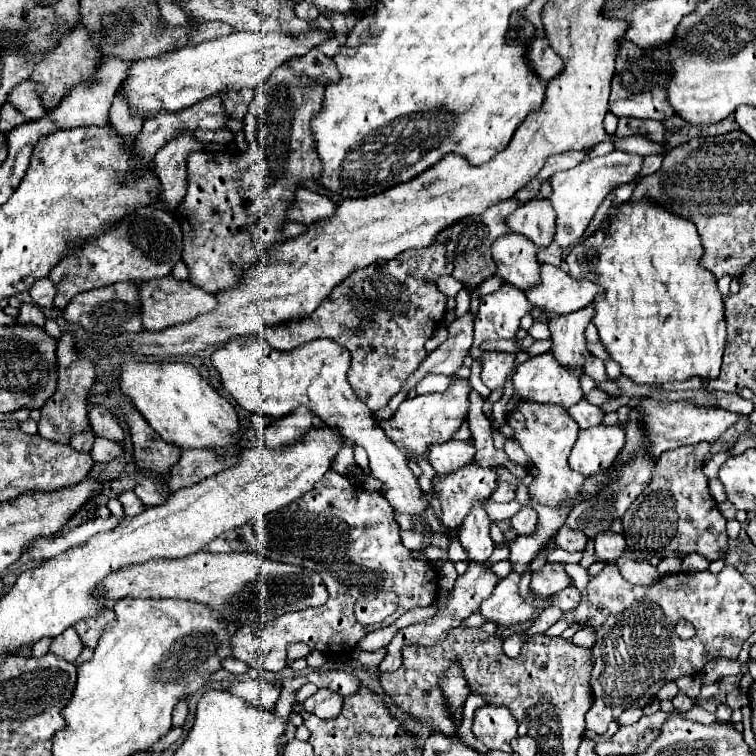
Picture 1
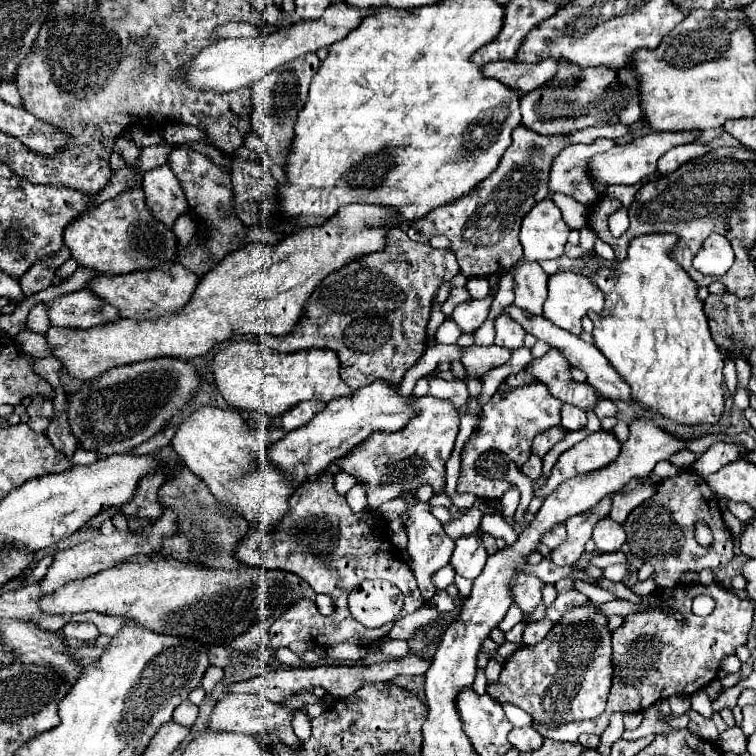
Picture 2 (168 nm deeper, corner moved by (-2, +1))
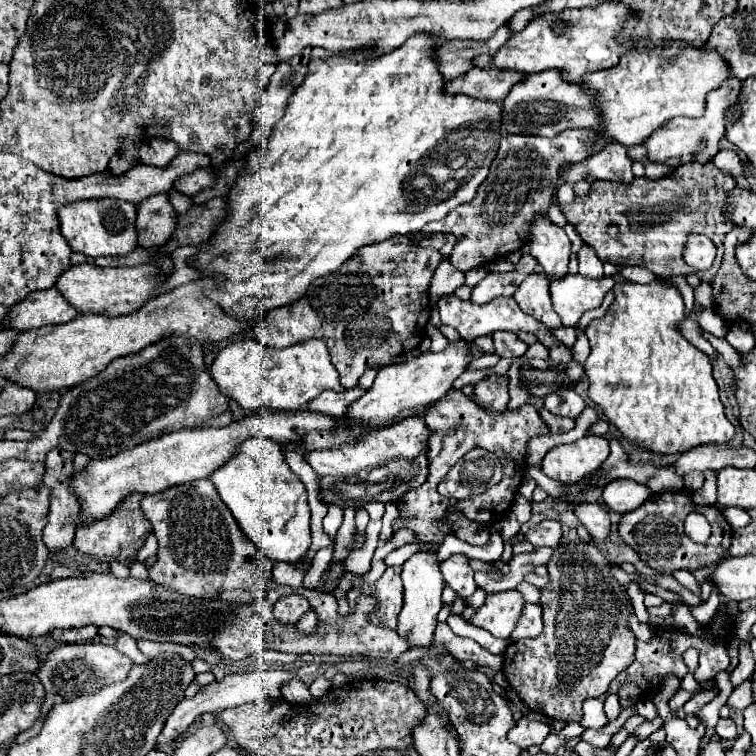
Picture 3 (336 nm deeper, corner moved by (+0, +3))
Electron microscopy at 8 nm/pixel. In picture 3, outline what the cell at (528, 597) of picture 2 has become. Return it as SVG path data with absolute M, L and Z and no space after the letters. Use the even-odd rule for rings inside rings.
M515 589L495 593L485 599L483 607L475 611L475 615L469 619L469 623L489 631L493 637L509 639L519 615L521 615L523 605L525 605L523 597Z

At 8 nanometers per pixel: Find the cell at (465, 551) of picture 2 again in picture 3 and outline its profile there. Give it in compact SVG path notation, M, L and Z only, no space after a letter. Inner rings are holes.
M451 555L441 563L441 575L445 585L449 585L459 597L469 597L475 593L477 585L473 581L473 569L469 567L469 559L465 555Z

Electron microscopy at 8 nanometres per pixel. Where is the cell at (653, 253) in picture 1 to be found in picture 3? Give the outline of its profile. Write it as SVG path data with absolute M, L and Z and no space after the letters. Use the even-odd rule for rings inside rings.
M655 279L649 285L619 281L613 291L615 301L607 309L607 313L585 329L591 343L591 353L583 367L589 379L587 395L593 405L603 411L603 415L621 431L621 435L631 445L655 451L659 455L689 451L703 443L731 441L735 427L723 413L717 383L711 375L711 359L677 331L677 323L685 317L685 305L677 289L667 287L659 279Z

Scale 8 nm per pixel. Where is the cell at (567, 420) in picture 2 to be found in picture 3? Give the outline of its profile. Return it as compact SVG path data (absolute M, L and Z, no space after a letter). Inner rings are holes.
M541 409L539 415L541 415L541 421L549 427L551 433L565 433L565 431L575 427L573 419L559 419L557 415L551 415L547 409Z

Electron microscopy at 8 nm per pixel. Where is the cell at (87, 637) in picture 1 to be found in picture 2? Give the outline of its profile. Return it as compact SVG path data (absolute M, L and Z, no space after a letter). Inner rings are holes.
M81 621L81 623L67 623L63 627L63 635L65 637L73 637L73 639L79 639L79 641L93 641L97 635L99 635L99 629L89 623L89 621Z

